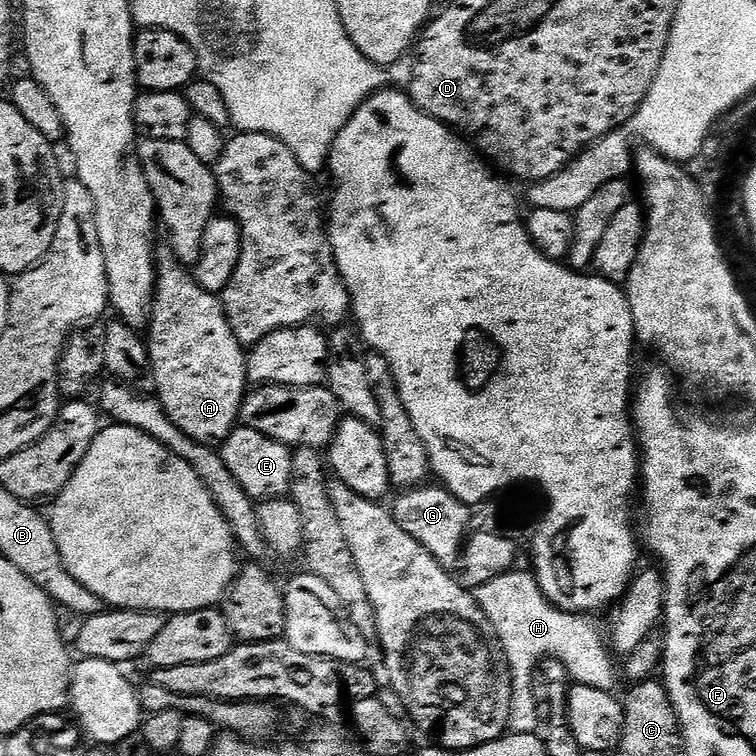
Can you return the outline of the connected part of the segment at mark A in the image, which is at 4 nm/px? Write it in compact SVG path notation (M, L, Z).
M168 250L158 256L156 290L152 301L152 319L146 329L146 343L154 392L170 422L198 442L209 446L223 444L232 429L237 427L240 407L249 387L246 348L238 342L234 330L230 330L221 297L203 288L195 275L186 270L185 265Z

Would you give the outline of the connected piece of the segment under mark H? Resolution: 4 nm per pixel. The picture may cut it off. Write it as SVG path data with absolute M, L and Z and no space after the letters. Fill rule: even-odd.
M501 571L492 580L479 584L474 590L478 606L490 618L494 630L500 639L500 645L508 659L512 671L512 732L535 733L536 729L536 696L532 693L532 676L537 675L538 665L544 658L558 658L568 670L569 677L578 684L592 686L594 689L613 691L615 684L620 680L620 674L611 660L613 657L607 648L605 639L602 640L600 626L593 615L585 613L564 612L548 601L540 588L535 575L528 572Z

